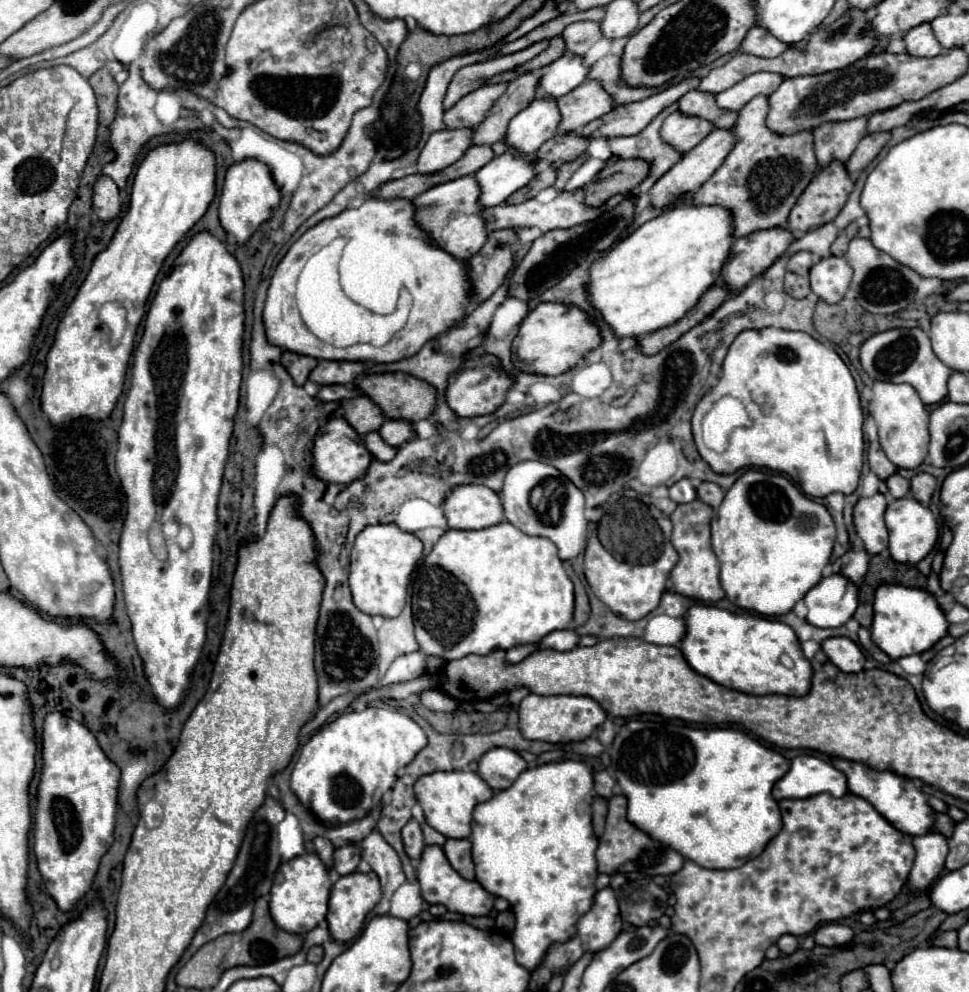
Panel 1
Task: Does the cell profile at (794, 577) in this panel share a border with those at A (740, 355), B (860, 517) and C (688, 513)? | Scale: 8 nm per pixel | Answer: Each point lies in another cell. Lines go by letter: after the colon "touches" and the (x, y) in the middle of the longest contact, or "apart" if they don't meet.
A: touches (789, 478)
B: apart
C: touches (716, 556)

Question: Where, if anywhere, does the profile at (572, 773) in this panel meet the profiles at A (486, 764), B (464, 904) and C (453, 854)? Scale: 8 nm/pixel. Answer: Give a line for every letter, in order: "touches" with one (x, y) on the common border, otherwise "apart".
A: touches (513, 783)
B: touches (485, 889)
C: touches (472, 858)

